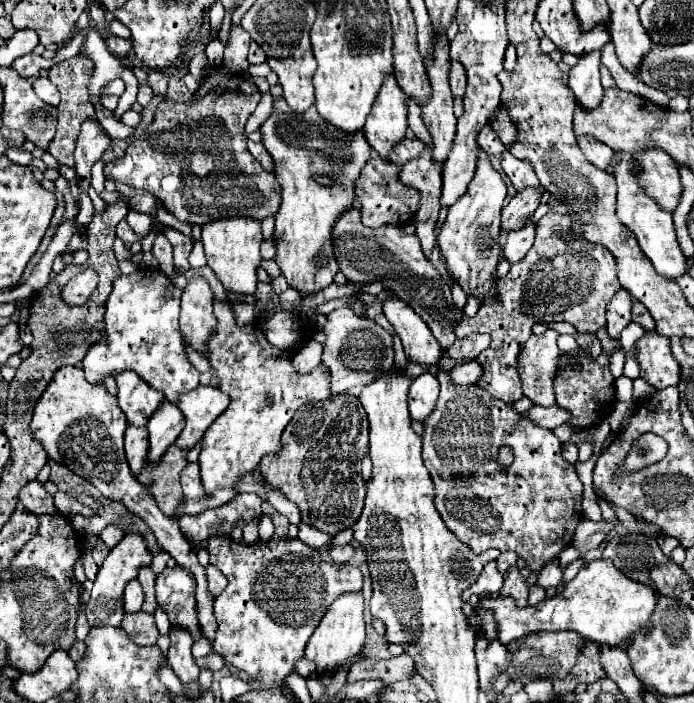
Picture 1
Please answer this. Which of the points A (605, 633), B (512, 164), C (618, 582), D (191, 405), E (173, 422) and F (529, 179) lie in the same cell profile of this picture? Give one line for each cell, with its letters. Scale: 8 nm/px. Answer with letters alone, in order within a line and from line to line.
A C
B F
D
E

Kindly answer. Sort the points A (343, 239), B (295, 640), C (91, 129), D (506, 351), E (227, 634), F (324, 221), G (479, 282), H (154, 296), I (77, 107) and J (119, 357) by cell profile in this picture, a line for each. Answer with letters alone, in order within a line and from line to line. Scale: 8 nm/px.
A
B E
C
D
F
G
H J
I

